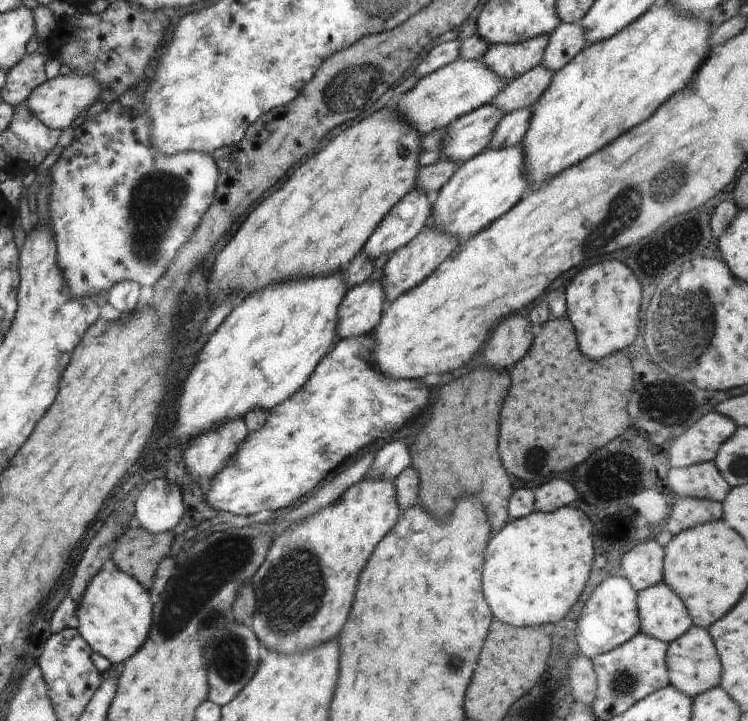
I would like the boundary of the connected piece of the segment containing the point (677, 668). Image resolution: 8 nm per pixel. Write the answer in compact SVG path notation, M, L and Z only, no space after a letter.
M692 625L686 634L669 643L666 668L670 685L690 698L718 686L721 683L721 662L708 629Z

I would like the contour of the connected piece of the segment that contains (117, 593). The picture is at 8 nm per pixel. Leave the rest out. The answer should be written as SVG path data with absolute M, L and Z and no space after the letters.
M110 564L102 567L86 586L75 612L74 625L93 652L108 658L112 665L124 664L148 638L153 605L149 591L135 578Z

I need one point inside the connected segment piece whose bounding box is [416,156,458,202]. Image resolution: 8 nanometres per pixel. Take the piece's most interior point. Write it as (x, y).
(431, 178)

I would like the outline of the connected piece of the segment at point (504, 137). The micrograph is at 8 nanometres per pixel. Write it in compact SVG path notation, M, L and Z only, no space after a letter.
M531 108L515 110L514 112L510 112L510 114L502 116L502 120L498 122L488 148L496 150L496 148L510 148L520 145L520 142L526 136L530 118L532 118Z

